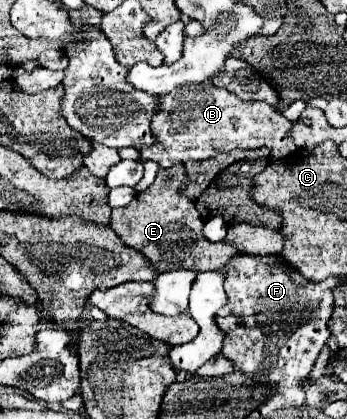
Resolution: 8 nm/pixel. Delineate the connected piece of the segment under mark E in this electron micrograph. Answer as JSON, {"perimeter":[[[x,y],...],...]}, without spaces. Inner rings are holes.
{"perimeter":[[[176,163],[170,169],[160,169],[156,175],[156,181],[146,189],[134,195],[134,199],[126,207],[118,207],[112,211],[110,227],[124,239],[126,245],[134,247],[136,251],[142,251],[150,263],[154,263],[158,273],[190,267],[196,271],[212,271],[226,267],[226,263],[232,263],[234,257],[240,255],[240,251],[234,247],[234,243],[218,241],[212,243],[204,237],[202,227],[202,215],[196,209],[194,201],[190,201],[182,191],[182,185],[186,181],[184,165]],[[168,177],[174,177],[172,183],[166,183]]]}

